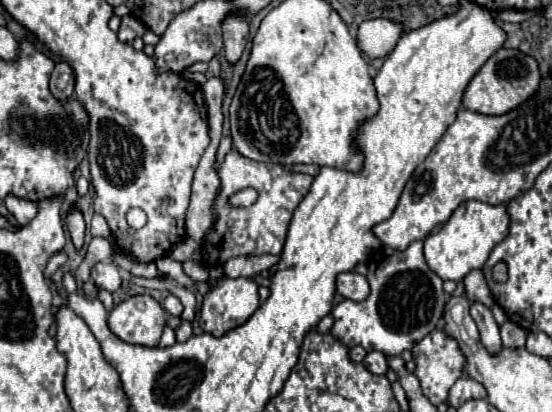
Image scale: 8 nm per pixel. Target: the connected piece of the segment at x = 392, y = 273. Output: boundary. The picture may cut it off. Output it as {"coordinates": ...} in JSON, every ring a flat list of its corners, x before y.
{"coordinates":[[416,240,406,250,380,248,368,260,370,296,362,302,342,300,336,304,330,312,334,318,330,334,350,348,362,346,368,352,378,350,392,356,410,350,420,338,430,334,444,314,446,292,442,290,440,276,428,268,422,244,422,240]]}

